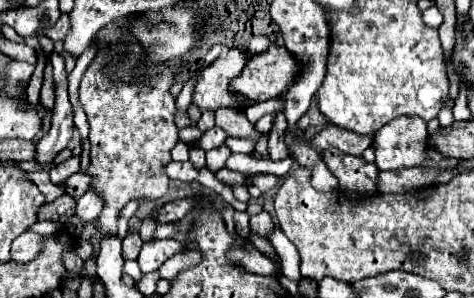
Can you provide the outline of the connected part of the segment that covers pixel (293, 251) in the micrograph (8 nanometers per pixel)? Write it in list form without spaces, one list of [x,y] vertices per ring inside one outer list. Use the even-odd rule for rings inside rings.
[[[277,226],[269,234],[269,242],[277,250],[277,254],[281,256],[281,274],[299,282],[301,274],[299,274],[299,252],[297,252],[297,248],[287,240],[287,236]]]

